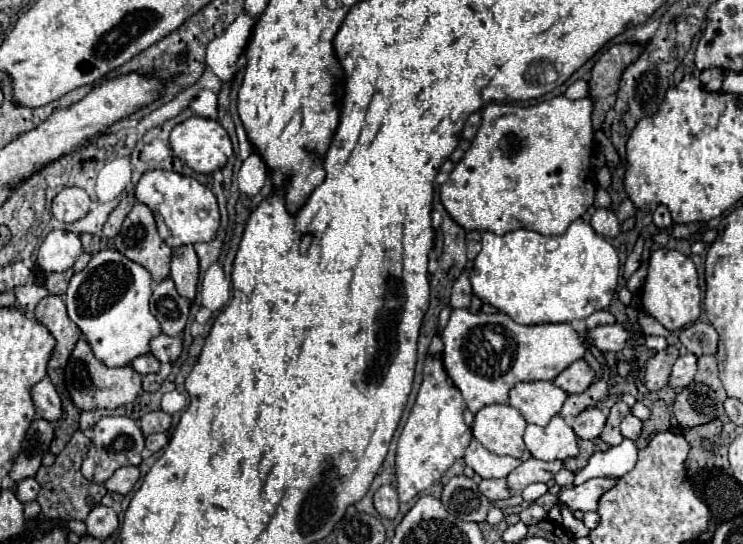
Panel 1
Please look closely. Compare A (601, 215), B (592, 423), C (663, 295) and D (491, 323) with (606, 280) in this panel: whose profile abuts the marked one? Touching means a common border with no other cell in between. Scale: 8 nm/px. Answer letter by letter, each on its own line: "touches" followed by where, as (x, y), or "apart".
A: touches (597, 232)
B: apart
C: apart
D: touches (530, 324)

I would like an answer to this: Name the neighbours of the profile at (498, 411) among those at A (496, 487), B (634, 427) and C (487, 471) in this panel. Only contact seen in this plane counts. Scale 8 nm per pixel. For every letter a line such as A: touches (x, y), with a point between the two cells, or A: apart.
A: apart
B: apart
C: touches (492, 451)

